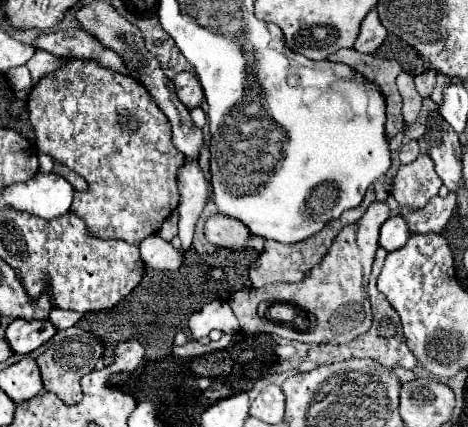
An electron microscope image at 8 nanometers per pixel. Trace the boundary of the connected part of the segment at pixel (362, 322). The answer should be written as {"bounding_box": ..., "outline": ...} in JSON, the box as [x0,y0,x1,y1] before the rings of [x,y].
{"bounding_box":[228,201,390,343],"outline":[[[374,201],[366,213],[354,225],[344,227],[328,253],[322,257],[318,265],[308,273],[306,279],[298,283],[272,283],[262,289],[242,289],[236,291],[228,303],[238,317],[240,329],[248,335],[268,331],[268,325],[258,315],[260,303],[290,303],[294,307],[312,313],[316,319],[316,327],[306,331],[306,343],[348,343],[358,335],[366,333],[372,323],[372,309],[368,299],[368,279],[374,263],[374,253],[378,249],[378,237],[382,223],[390,217],[390,209],[386,203]]]}

